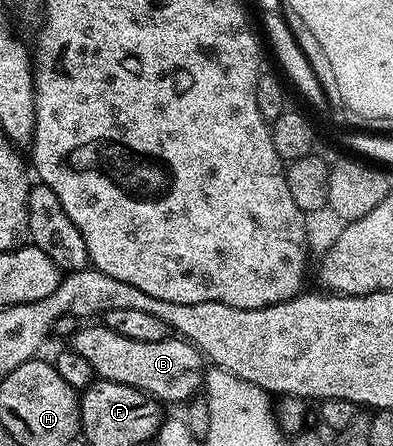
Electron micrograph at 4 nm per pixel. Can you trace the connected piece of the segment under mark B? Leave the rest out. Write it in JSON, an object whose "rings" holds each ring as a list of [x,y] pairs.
{"rings":[[[104,324],[80,327],[71,338],[72,349],[91,363],[102,380],[129,385],[152,396],[158,403],[192,399],[204,383],[205,360],[189,341],[168,336],[159,342],[137,342],[116,334]]]}

